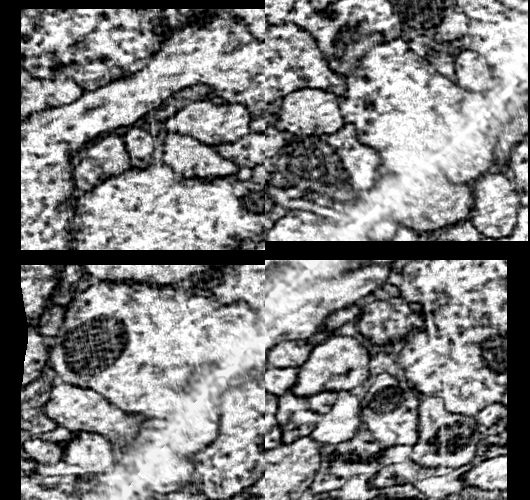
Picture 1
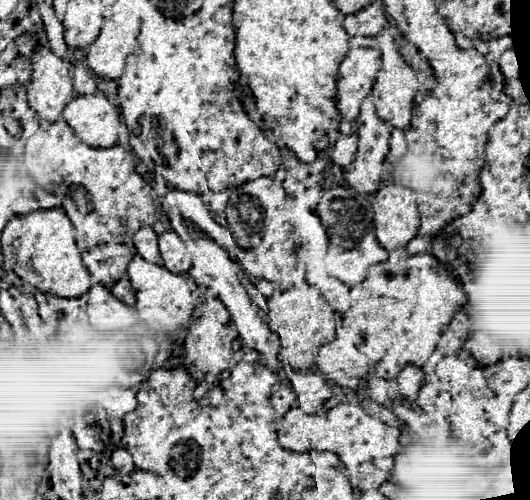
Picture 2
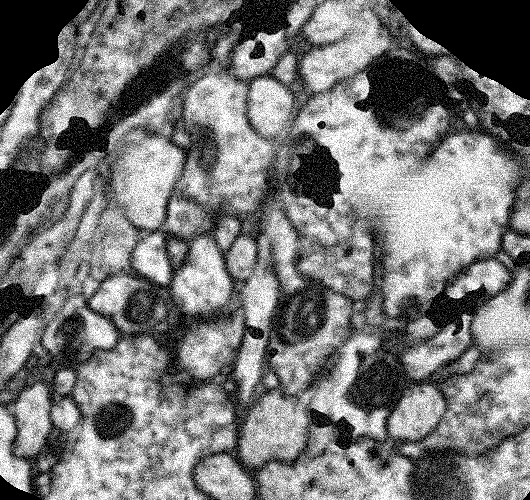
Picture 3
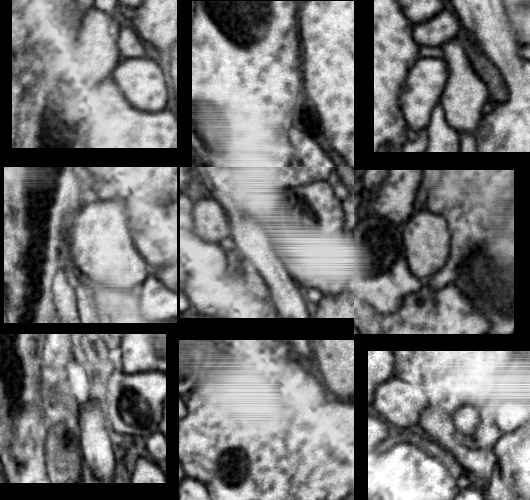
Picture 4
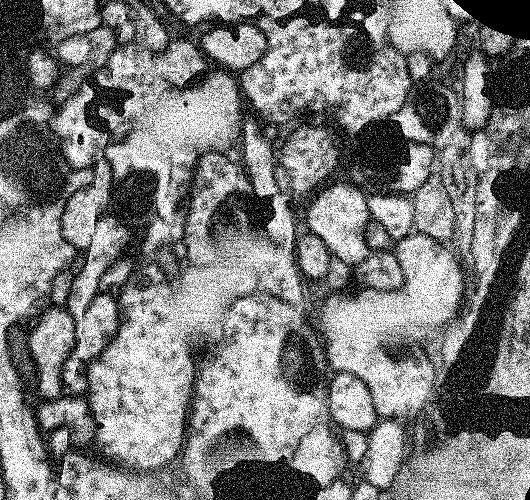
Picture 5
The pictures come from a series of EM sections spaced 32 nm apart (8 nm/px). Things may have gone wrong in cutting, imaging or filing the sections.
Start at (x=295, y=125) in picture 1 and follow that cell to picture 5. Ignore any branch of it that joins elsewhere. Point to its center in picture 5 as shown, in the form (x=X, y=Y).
(x=84, y=221)

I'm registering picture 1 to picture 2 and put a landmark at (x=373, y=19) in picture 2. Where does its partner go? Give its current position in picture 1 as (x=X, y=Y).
(x=137, y=138)

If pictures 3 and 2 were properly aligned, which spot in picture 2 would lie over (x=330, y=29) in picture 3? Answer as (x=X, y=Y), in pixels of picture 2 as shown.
(x=88, y=22)

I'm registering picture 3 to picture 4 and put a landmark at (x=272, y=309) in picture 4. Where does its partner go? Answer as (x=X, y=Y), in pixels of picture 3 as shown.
(x=232, y=364)

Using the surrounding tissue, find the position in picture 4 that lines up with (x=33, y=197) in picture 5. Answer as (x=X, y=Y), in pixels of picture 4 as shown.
(x=483, y=248)

